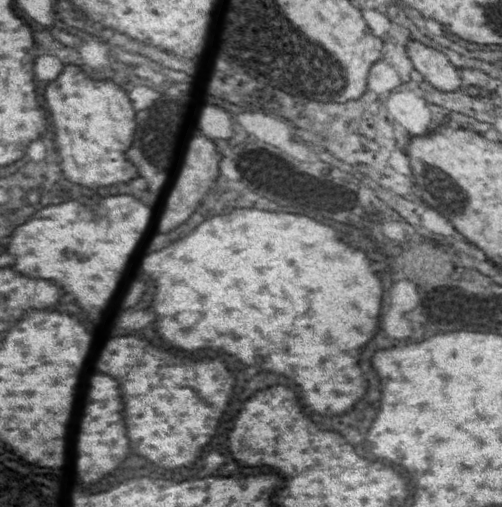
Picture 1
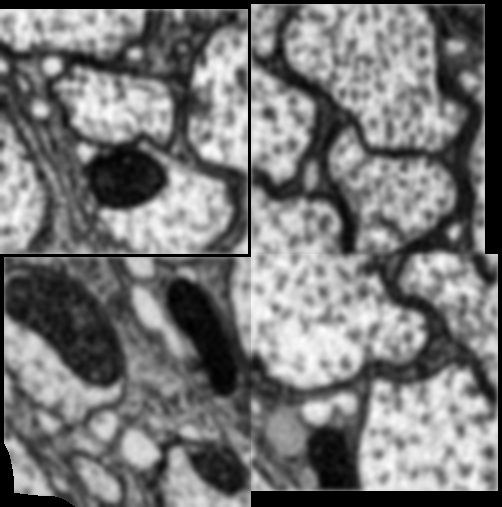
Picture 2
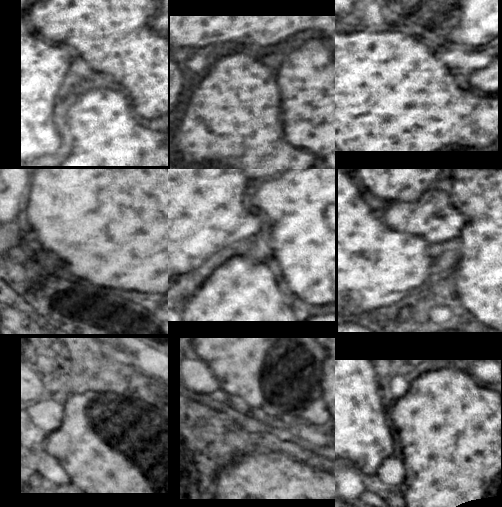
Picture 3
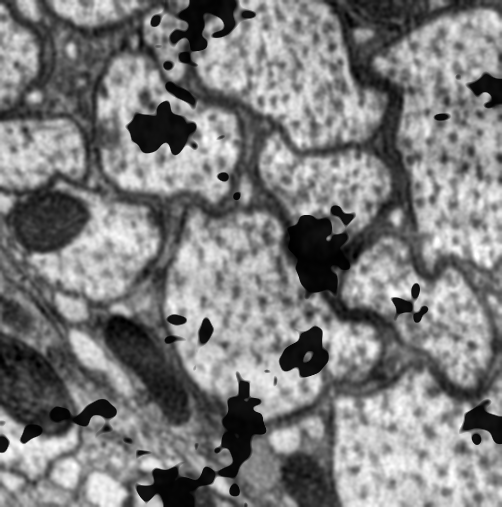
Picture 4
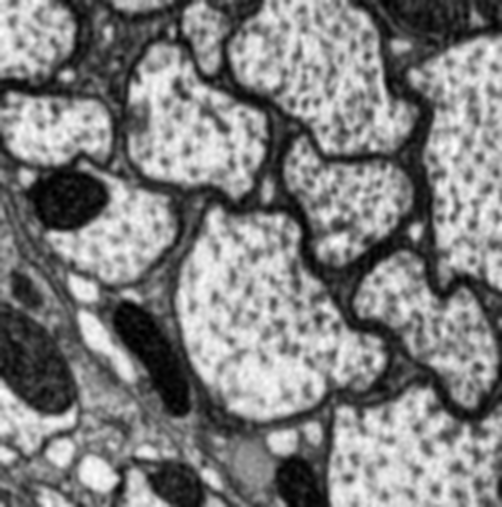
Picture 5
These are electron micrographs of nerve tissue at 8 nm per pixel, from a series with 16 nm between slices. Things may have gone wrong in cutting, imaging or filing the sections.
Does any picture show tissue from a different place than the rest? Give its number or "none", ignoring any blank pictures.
none

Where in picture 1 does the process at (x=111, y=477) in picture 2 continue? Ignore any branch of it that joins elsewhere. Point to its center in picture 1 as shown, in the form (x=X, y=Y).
(x=434, y=64)

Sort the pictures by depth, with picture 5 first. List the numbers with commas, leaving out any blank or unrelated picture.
5, 4, 2, 1, 3

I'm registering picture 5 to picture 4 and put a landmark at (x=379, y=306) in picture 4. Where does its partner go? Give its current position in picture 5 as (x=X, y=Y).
(x=389, y=318)

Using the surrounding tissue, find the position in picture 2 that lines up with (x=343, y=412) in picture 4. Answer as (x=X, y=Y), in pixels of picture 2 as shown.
(x=379, y=396)

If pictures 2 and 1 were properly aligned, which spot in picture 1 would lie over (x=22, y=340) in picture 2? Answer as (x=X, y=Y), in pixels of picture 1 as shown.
(x=295, y=2)

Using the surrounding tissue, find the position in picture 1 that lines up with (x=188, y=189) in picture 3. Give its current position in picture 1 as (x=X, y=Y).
(x=211, y=298)

